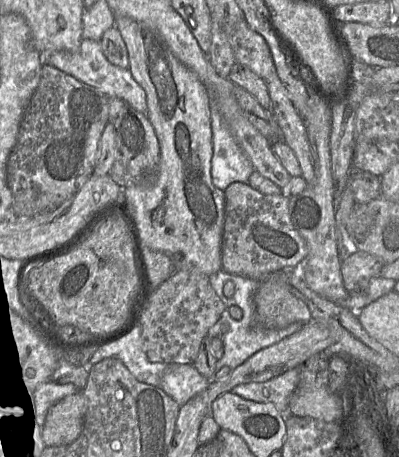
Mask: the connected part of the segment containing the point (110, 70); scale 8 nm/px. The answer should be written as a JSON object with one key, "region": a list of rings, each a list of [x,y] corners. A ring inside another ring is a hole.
{"region":[[[83,39],[77,51],[58,51],[52,53],[46,57],[44,63],[72,75],[85,84],[95,87],[108,97],[123,99],[138,112],[147,114],[148,107],[145,91],[135,81],[129,69],[122,69],[107,60],[103,54],[100,41]]]}

